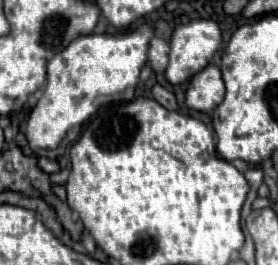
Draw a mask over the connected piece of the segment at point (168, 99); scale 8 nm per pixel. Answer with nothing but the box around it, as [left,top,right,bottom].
[151,84,177,110]

